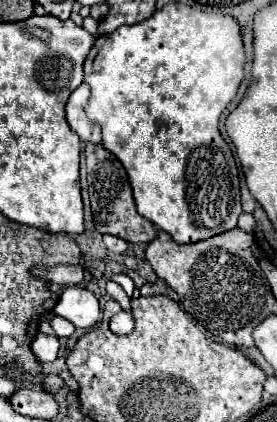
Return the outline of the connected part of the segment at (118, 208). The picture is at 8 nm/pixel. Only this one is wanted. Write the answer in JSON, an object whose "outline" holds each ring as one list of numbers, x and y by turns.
{"outline":[[85,144,85,160,87,160,91,210,97,232,111,236,115,234,117,238,123,238,129,244,139,244,139,242,149,244,157,236,157,228,137,212,131,194,131,184,123,164,109,150,105,150,103,144]]}

